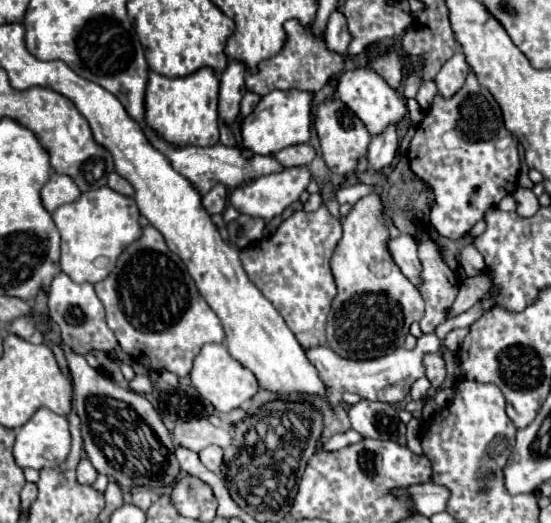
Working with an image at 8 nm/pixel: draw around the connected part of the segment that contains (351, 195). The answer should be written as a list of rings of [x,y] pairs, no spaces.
[[[350,185],[350,187],[344,187],[336,193],[337,200],[340,205],[347,203],[356,203],[360,197],[364,197],[366,193],[370,193],[372,189],[366,187],[366,185]]]

